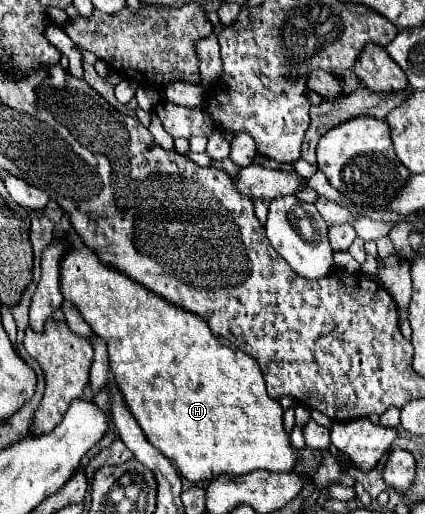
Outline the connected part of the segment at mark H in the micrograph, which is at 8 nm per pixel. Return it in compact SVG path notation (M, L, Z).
M73 245L63 255L63 259L61 259L61 293L63 293L65 301L75 305L79 315L89 323L91 331L105 341L107 351L109 351L109 367L113 373L113 381L125 399L127 409L131 411L131 415L135 417L139 427L143 429L147 441L155 449L159 449L167 459L171 459L185 479L195 483L195 481L211 481L213 477L217 477L221 473L243 475L243 473L251 473L255 469L267 469L267 471L291 471L293 469L295 455L291 453L291 439L283 431L283 409L281 409L279 401L273 401L267 395L265 381L261 377L261 369L259 369L257 361L245 353L237 353L235 349L229 349L227 345L223 345L211 333L211 329L203 317L197 317L191 311L183 311L183 309L179 309L179 305L171 305L167 299L159 297L157 293L151 293L149 289L143 289L143 285L139 285L137 281L131 281L131 277L127 277L125 273L115 271L115 267L101 263L97 253L93 253L93 249L89 249L87 245Z

